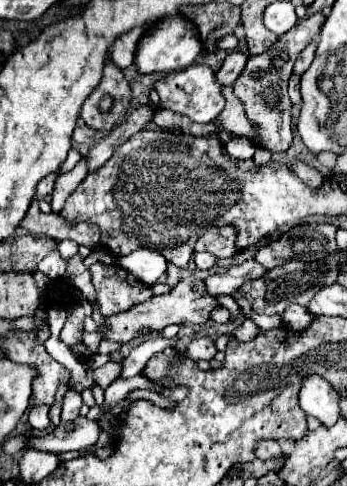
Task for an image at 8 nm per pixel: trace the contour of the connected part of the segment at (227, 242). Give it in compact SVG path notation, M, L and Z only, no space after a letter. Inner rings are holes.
M230 225L210 227L210 231L206 231L196 241L194 249L196 251L208 251L208 253L216 255L218 259L234 257L234 253L238 253L238 247L236 247L236 229L230 227Z

